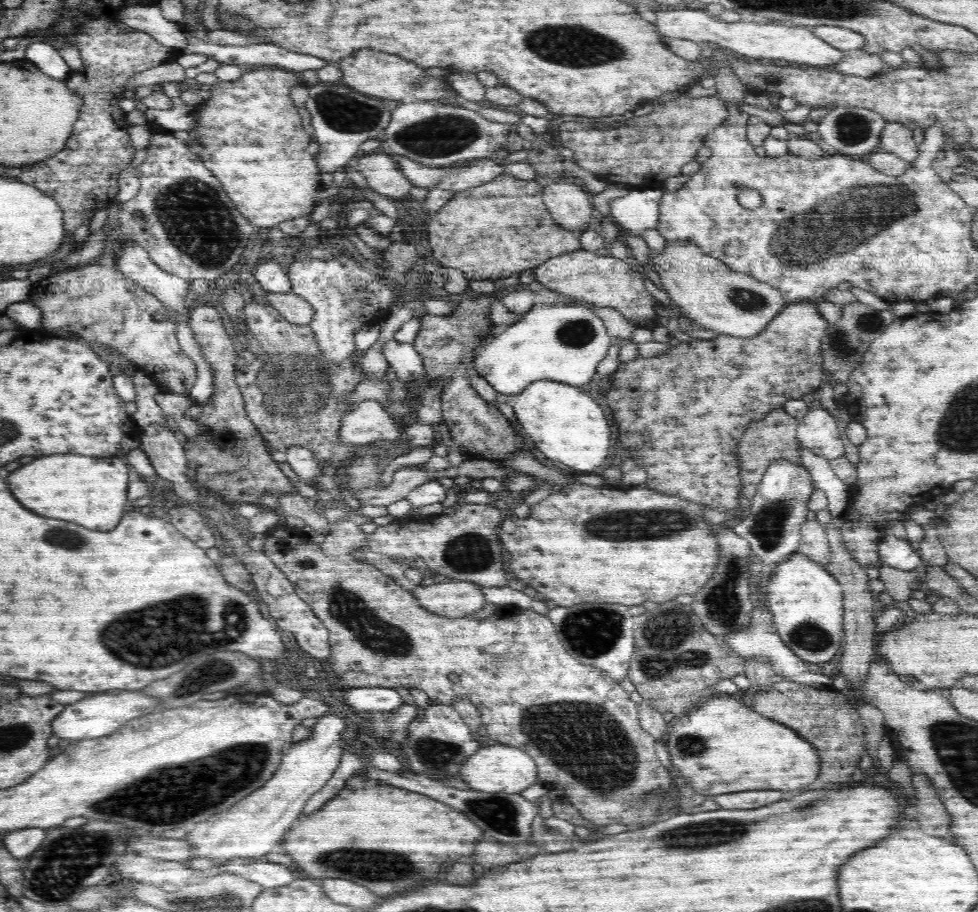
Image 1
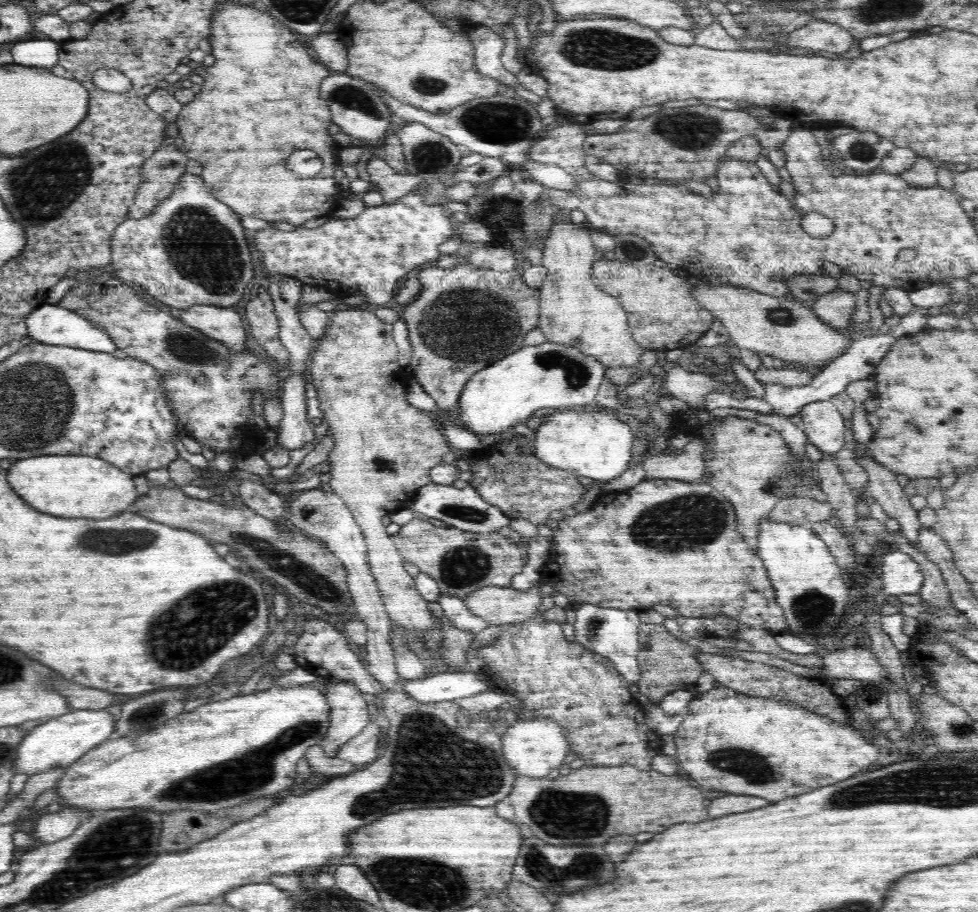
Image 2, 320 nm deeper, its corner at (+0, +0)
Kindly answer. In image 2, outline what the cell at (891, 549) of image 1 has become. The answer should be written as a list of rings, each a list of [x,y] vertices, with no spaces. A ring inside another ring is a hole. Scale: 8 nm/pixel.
[[[900,550],[886,553],[878,571],[883,582],[883,590],[894,597],[919,593],[924,582],[924,575],[918,563]]]

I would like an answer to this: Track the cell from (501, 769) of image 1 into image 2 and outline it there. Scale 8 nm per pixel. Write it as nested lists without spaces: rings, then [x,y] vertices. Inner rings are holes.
[[[548,718],[519,720],[512,727],[502,729],[502,736],[504,759],[517,777],[547,777],[551,770],[559,769],[563,765],[570,752],[570,740],[565,729]]]

